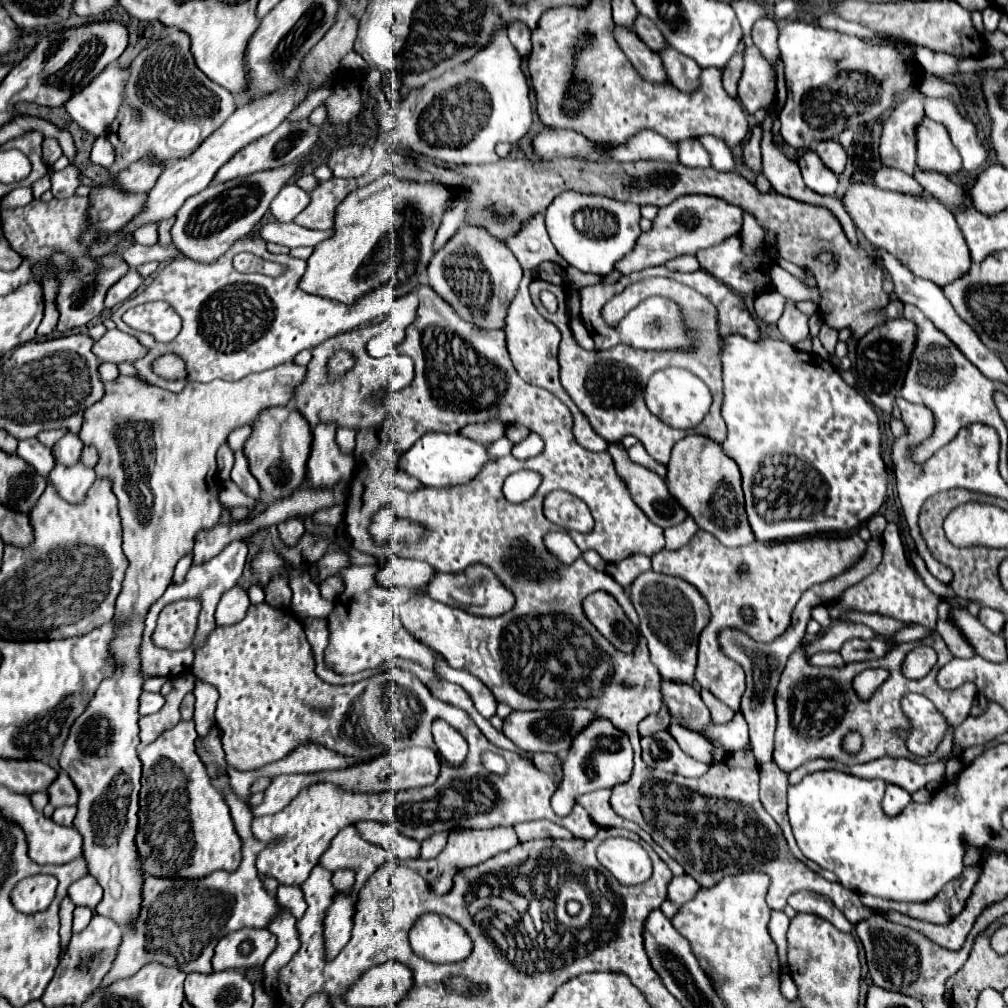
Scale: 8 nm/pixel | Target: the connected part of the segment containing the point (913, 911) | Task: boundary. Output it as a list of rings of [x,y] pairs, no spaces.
[[[981,864],[975,866],[965,866],[963,874],[957,880],[947,882],[941,892],[927,900],[927,902],[919,902],[919,904],[905,904],[905,902],[891,902],[891,900],[883,900],[883,898],[875,898],[871,894],[861,894],[859,898],[863,900],[865,906],[873,908],[873,910],[897,910],[903,912],[907,916],[925,920],[925,922],[933,922],[933,924],[945,924],[949,922],[951,916],[955,916],[957,912],[961,912],[965,898],[971,892],[971,886],[979,880],[979,876],[983,874]]]

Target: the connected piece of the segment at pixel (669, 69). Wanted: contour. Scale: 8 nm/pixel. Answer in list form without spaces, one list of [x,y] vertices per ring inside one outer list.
[[[671,46],[661,48],[659,56],[663,60],[667,78],[673,86],[677,86],[681,92],[691,92],[697,88],[701,68],[695,64],[695,60],[675,52],[675,48],[671,48]]]

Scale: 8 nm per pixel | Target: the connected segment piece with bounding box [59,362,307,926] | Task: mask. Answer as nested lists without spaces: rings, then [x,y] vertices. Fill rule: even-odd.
[[[295,362],[281,364],[277,368],[249,374],[239,382],[213,380],[209,384],[193,382],[185,386],[183,392],[171,394],[133,376],[119,376],[105,384],[103,400],[95,402],[83,414],[83,428],[79,438],[85,446],[97,448],[99,460],[95,464],[95,474],[99,478],[109,478],[113,492],[119,500],[119,516],[123,520],[123,552],[129,560],[125,572],[123,588],[115,602],[115,640],[111,640],[111,660],[115,660],[115,676],[103,680],[91,698],[87,710],[71,726],[65,748],[59,756],[59,766],[69,774],[75,788],[79,790],[77,816],[73,820],[75,828],[83,836],[83,858],[87,862],[89,874],[101,884],[103,898],[97,904],[97,914],[115,920],[119,926],[135,922],[143,902],[145,872],[141,868],[143,858],[139,856],[135,844],[135,832],[139,828],[139,790],[141,790],[141,760],[137,754],[139,746],[139,696],[147,676],[141,672],[141,638],[143,638],[143,616],[147,608],[167,590],[173,578],[173,570],[179,558],[193,550],[193,540],[199,530],[213,528],[221,516],[221,504],[217,502],[219,478],[215,454],[225,442],[227,434],[235,426],[243,426],[255,420],[255,416],[267,406],[287,406],[293,400],[293,388],[303,380],[305,366]]]

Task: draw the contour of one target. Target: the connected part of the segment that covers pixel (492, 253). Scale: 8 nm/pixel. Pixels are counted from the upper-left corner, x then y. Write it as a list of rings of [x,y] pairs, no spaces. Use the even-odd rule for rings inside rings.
[[[461,226],[457,234],[433,256],[427,266],[427,282],[443,300],[447,300],[461,316],[483,326],[503,328],[505,314],[511,298],[517,292],[517,284],[523,276],[513,252],[499,238],[489,236],[481,226]]]

